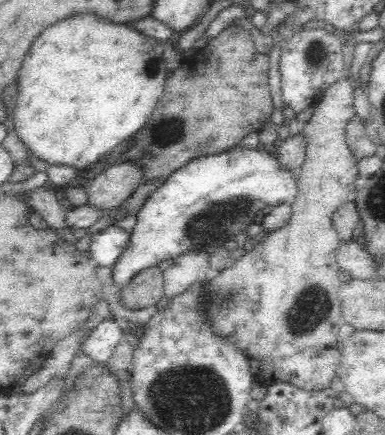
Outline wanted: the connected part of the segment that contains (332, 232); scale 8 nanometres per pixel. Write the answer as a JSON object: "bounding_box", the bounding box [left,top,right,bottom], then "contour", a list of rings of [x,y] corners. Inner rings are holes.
{"bounding_box":[207,71,361,390],"contour":[[[348,71],[340,75],[332,84],[326,87],[326,90],[321,94],[316,104],[314,104],[314,111],[308,122],[301,125],[302,139],[305,143],[305,156],[302,170],[300,174],[295,178],[296,194],[294,202],[290,205],[290,212],[288,220],[284,223],[284,226],[269,232],[266,234],[260,242],[255,242],[254,248],[244,253],[244,256],[231,261],[231,264],[218,273],[212,275],[212,279],[207,282],[208,291],[208,313],[211,314],[211,322],[214,325],[215,330],[219,334],[227,334],[231,341],[236,342],[241,350],[244,350],[247,357],[253,361],[251,366],[253,376],[257,382],[268,386],[273,382],[286,382],[301,388],[302,390],[326,390],[331,388],[332,381],[337,378],[337,371],[340,369],[342,350],[340,346],[340,338],[338,338],[338,332],[340,325],[344,322],[342,318],[341,302],[339,299],[339,290],[344,283],[339,275],[340,265],[337,261],[337,252],[339,244],[342,242],[338,238],[337,230],[332,222],[332,216],[336,210],[353,198],[356,194],[359,185],[361,185],[359,168],[357,160],[352,155],[347,143],[345,142],[346,136],[344,128],[348,122],[351,121],[354,116],[354,78]]]}

